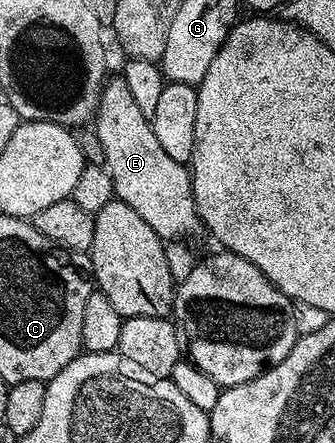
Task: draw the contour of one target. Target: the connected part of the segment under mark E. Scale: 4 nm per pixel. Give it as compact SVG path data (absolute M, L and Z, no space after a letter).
M121 76L111 77L103 86L92 128L104 147L104 165L114 185L117 201L128 204L128 208L137 212L140 220L145 220L148 228L164 240L182 240L187 237L185 234L200 230L191 171L160 148L150 120L140 112Z

